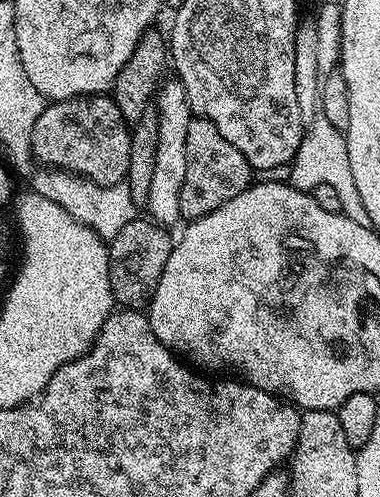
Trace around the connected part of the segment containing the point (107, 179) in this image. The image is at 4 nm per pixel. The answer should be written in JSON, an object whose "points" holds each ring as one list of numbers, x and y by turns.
{"points":[[108,94,59,99,46,105,43,113,39,113,39,121,35,121,35,129,31,133,33,158,46,168,70,171,73,175,82,175,85,179,90,179,92,183,100,183,103,187,121,185,126,182,127,165,131,161,130,130,116,101]]}

